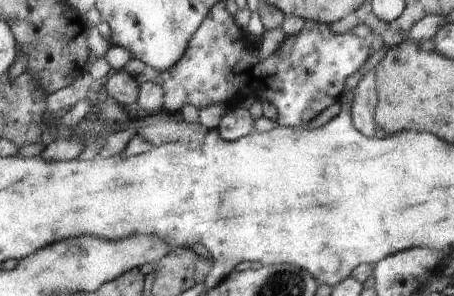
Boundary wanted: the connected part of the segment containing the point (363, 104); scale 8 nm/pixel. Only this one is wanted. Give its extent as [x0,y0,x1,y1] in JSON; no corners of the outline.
[351,69,377,137]

